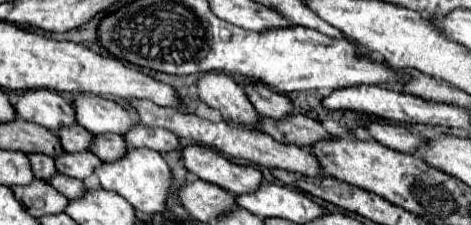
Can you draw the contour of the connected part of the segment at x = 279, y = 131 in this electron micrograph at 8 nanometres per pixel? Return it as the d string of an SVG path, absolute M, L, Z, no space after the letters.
M299 113L287 121L271 121L263 117L263 131L279 143L291 143L297 147L313 147L317 141L333 137L317 119Z

